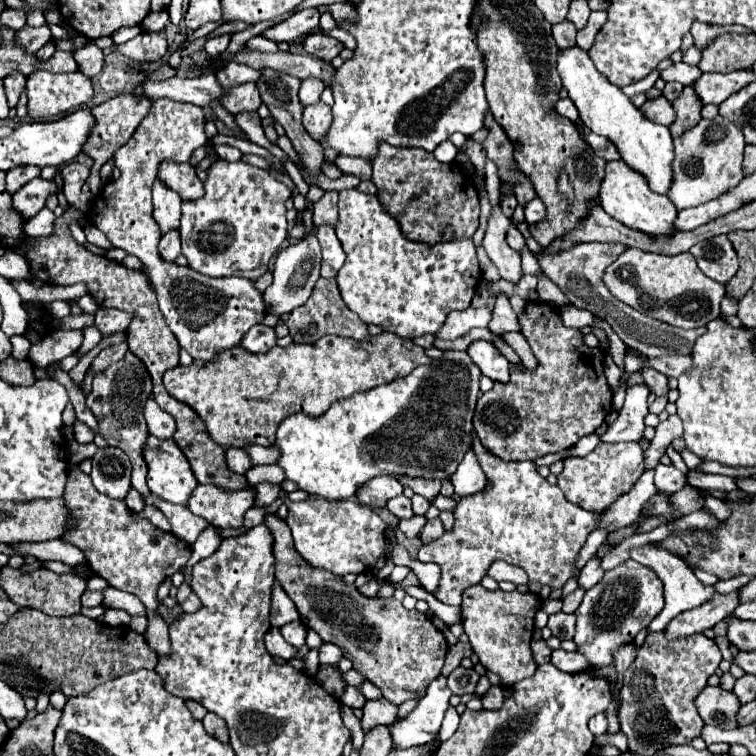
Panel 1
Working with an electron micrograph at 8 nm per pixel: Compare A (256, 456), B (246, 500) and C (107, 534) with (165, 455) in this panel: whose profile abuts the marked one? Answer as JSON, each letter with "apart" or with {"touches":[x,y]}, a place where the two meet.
{"A":"apart","B":{"touches":[191,493]},"C":"apart"}

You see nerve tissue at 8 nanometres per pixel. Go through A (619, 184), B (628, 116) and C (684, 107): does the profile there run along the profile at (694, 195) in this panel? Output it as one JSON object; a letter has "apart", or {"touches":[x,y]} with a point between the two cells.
{"A":{"touches":[672,202]},"B":{"touches":[672,166]},"C":{"touches":[688,129]}}

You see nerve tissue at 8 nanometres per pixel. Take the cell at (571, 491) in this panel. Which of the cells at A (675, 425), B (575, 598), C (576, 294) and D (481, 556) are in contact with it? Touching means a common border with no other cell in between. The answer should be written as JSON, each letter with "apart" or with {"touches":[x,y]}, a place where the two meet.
{"A":{"touches":[643,461]},"B":"apart","C":"apart","D":{"touches":[574,503]}}

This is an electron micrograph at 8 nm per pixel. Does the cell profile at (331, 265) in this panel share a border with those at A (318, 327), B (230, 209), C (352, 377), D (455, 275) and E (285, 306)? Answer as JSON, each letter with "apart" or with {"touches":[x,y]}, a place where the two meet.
{"A":{"touches":[327,278]},"B":"apart","C":"apart","D":{"touches":[343,251]},"E":{"touches":[320,251]}}

